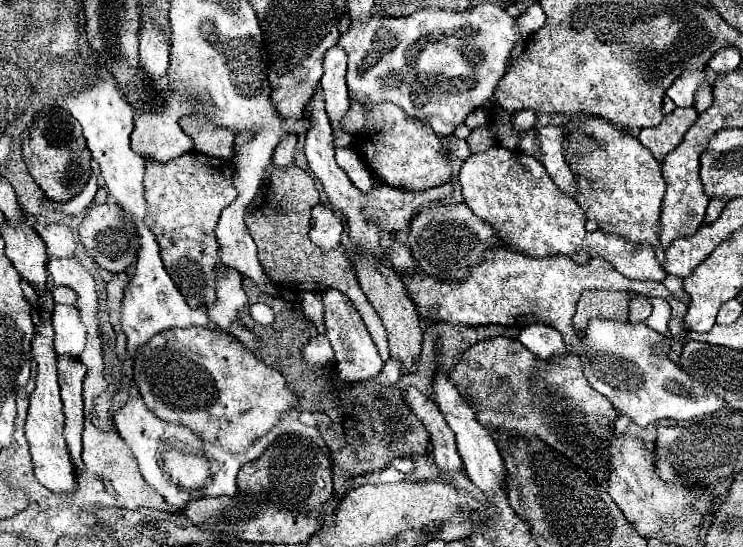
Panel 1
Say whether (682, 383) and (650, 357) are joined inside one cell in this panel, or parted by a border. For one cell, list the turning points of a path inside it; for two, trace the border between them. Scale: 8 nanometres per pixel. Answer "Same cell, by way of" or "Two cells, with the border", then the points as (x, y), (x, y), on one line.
Same cell, by way of (659, 362)

